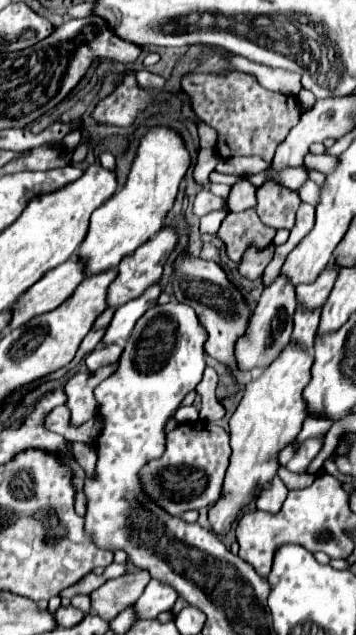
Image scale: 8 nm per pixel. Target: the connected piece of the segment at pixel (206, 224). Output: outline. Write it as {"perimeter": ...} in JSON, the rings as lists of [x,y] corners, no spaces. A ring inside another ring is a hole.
{"perimeter":[[[219,209],[219,211],[211,211],[201,219],[201,233],[217,233],[221,221],[225,219],[227,209]]]}

